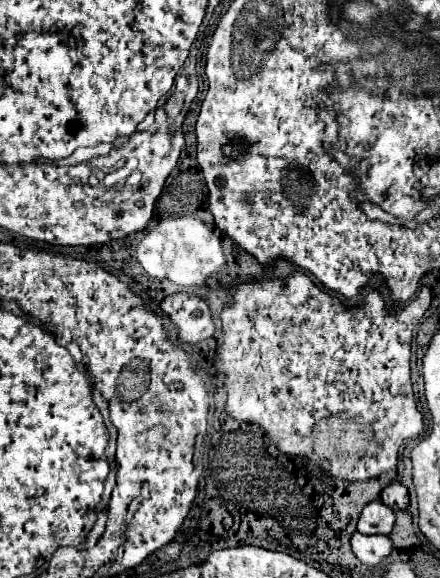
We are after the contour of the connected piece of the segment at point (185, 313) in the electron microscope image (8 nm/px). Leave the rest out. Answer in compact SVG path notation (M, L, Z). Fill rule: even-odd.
M187 294L165 296L161 310L171 318L179 330L179 340L187 344L201 342L213 336L213 318L205 300Z

